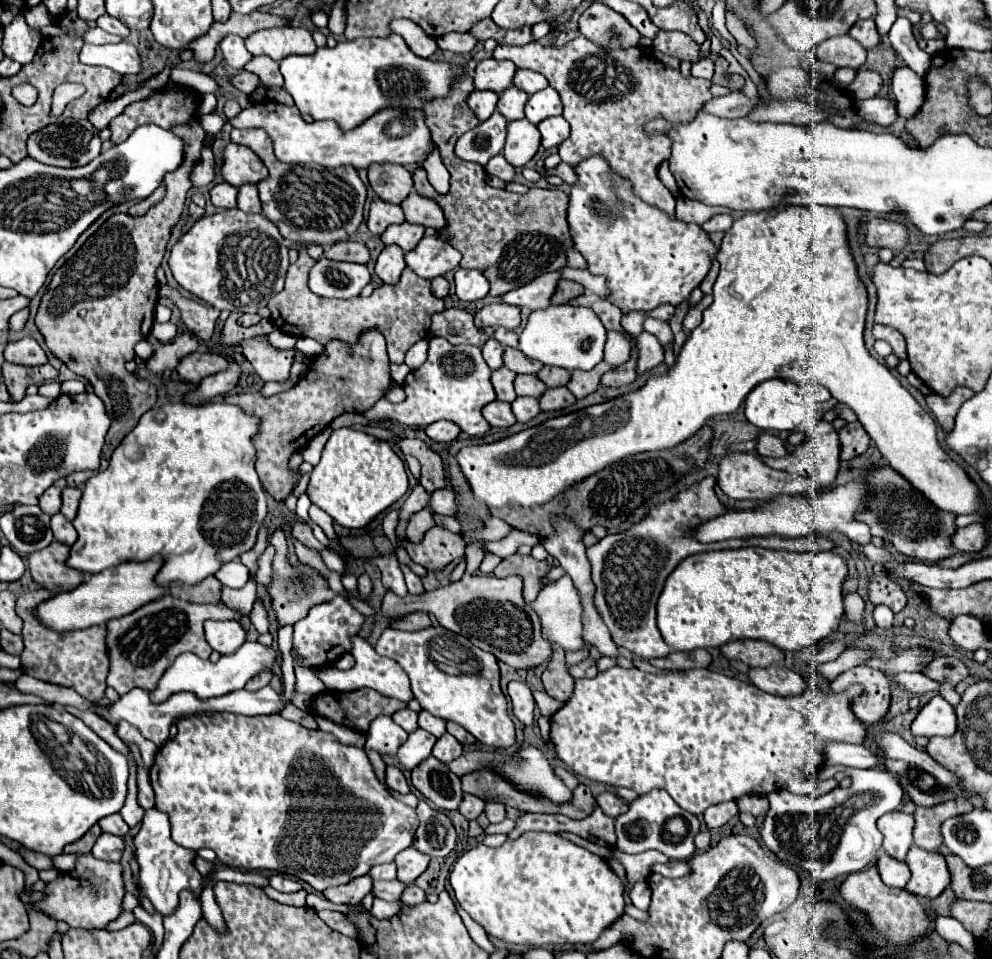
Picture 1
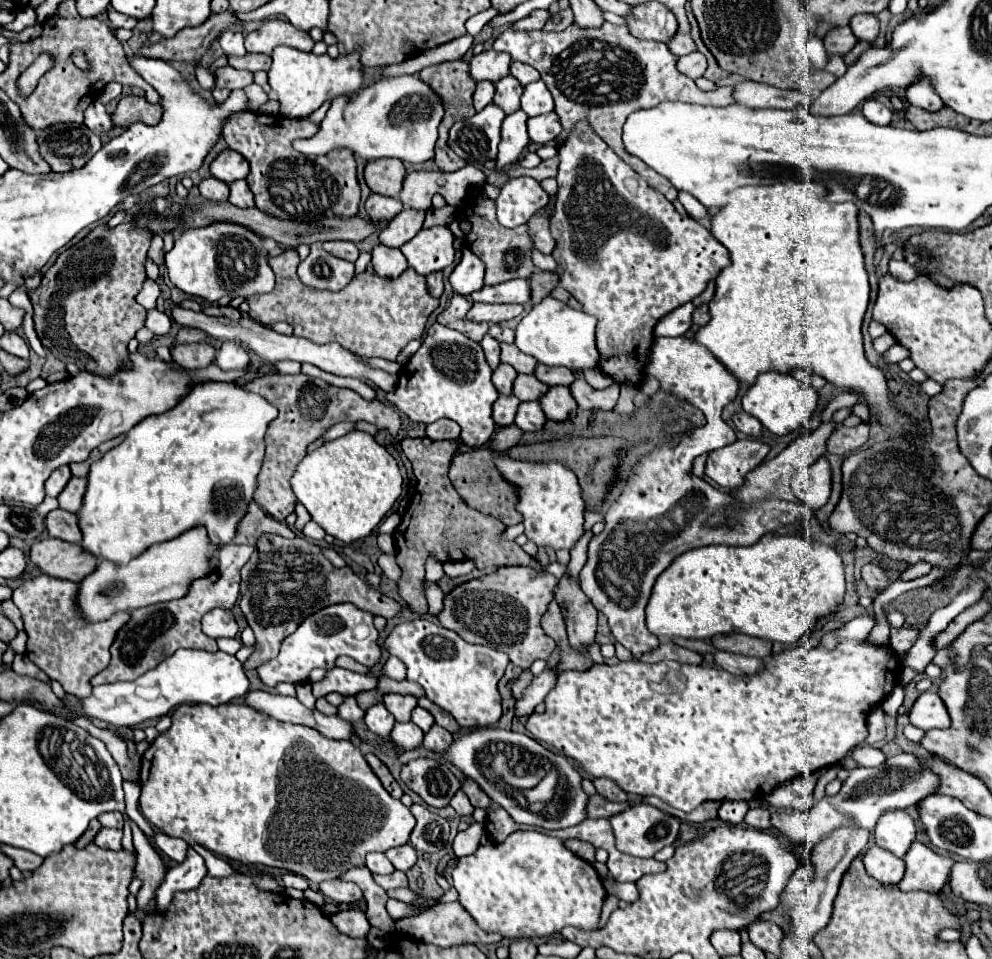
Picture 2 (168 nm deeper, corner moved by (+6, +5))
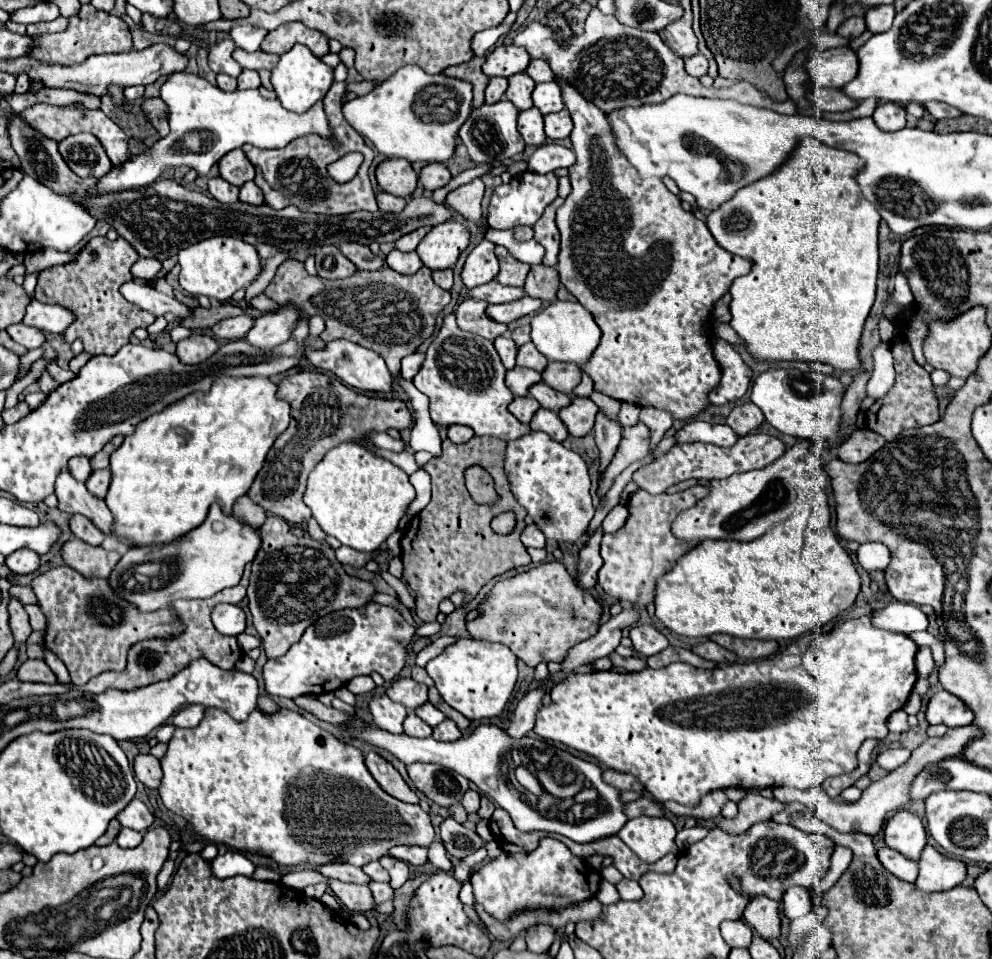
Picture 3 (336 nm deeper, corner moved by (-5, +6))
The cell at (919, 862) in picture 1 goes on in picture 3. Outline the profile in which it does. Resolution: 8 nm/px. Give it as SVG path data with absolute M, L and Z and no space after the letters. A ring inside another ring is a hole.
M926 846L922 850L922 856L918 860L918 878L916 886L924 892L936 892L936 890L950 890L966 878L966 864L962 860L954 860L948 856L942 856L934 846Z

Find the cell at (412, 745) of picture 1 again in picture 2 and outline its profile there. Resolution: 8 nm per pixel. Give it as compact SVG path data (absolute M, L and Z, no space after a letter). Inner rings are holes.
M407 721L407 723L395 723L395 727L393 727L393 731L391 731L391 739L393 739L399 747L411 751L411 749L417 749L417 747L421 745L421 741L423 741L423 731L421 731L417 725L413 725L411 721Z

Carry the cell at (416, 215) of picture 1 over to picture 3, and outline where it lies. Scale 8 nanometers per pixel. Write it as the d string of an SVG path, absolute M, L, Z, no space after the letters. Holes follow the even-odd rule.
M438 162L426 164L420 172L420 184L422 184L424 190L430 190L430 192L434 192L436 188L442 188L450 180L452 180L450 170L444 164L438 164Z

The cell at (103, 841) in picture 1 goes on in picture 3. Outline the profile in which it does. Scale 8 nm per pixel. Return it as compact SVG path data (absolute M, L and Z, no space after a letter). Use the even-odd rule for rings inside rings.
M122 828L120 834L116 836L116 844L120 848L134 848L142 842L142 832L136 832L136 830L130 830L130 828Z

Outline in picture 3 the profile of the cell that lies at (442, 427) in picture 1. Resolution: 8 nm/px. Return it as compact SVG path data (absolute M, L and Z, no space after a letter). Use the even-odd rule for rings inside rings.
M458 424L458 426L448 426L446 434L448 434L448 438L450 438L452 442L456 442L456 444L462 444L462 442L466 442L466 440L470 440L470 438L474 436L472 428L460 426L460 424Z

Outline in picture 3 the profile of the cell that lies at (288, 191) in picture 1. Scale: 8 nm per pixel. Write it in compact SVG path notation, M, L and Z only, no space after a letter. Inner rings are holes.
M334 82L328 94L324 96L324 110L328 116L328 126L330 126L330 138L324 140L320 136L302 136L292 140L288 146L278 148L278 150L262 150L252 144L244 144L242 150L248 156L248 160L256 168L256 178L254 182L258 188L264 192L264 200L268 206L274 210L282 210L290 204L298 206L304 212L316 212L316 214L350 214L356 210L368 210L376 212L376 196L368 178L368 168L372 164L374 152L370 146L366 146L364 138L350 128L350 124L342 116L342 96L346 92L346 82ZM346 152L362 152L364 162L358 170L358 174L346 182L340 184L328 174L328 164L344 156Z

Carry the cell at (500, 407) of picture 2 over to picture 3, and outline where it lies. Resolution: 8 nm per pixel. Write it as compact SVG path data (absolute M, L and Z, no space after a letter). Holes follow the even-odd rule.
M516 396L508 408L522 424L530 424L530 420L532 420L534 412L540 408L540 404L532 396L524 396L524 398Z

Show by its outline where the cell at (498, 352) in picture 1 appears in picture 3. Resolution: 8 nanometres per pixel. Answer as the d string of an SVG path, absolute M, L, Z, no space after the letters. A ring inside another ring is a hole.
M498 336L498 338L494 340L494 346L496 346L498 354L500 354L502 364L504 364L508 370L514 368L514 366L516 366L516 352L518 352L518 346L510 340L510 336Z

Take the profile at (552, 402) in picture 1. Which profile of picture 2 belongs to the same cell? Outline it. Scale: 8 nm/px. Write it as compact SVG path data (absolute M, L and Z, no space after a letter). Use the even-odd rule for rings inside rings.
M551 387L539 403L551 421L569 421L577 411L577 401L573 399L569 387Z

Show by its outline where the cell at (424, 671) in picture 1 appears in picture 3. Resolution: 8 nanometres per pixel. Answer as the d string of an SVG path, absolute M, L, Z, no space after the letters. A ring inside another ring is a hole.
M458 638L454 644L446 646L440 656L426 664L426 672L434 680L444 702L468 720L484 720L502 714L518 678L516 662L518 658L504 644Z

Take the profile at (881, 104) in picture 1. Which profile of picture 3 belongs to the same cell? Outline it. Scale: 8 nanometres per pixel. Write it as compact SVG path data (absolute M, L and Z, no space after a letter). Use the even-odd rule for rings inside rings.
M880 102L872 114L874 122L878 128L882 128L884 132L894 132L894 130L902 130L906 126L906 112L900 104L894 102Z

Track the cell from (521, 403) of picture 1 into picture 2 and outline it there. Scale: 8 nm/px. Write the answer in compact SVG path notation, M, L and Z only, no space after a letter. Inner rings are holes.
M525 401L519 405L515 425L521 427L523 431L539 431L545 427L545 421L547 421L547 417L537 401L531 401L531 403Z

